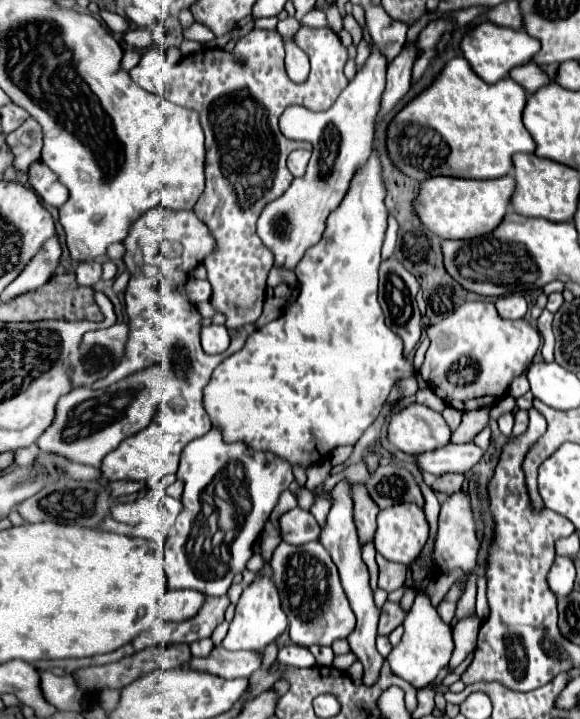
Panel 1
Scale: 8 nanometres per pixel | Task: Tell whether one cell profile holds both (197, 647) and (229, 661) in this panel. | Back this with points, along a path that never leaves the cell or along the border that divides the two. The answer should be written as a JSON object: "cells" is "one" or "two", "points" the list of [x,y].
{"cells":"two","points":[[193,657],[207,658],[214,651],[215,647]]}

